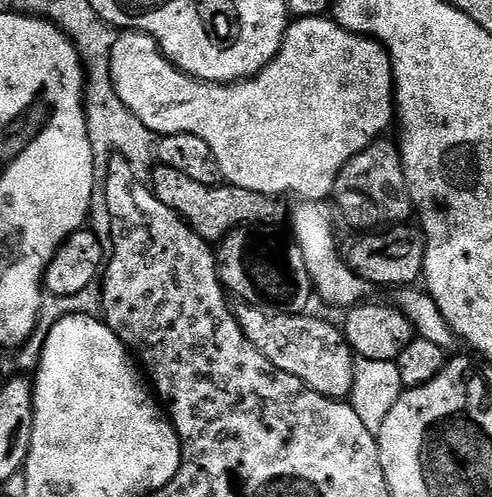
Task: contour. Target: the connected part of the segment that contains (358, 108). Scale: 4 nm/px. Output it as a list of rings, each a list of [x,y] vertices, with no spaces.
[[[306,16],[303,18],[296,18],[289,23],[288,33],[284,35],[284,41],[282,46],[278,50],[278,54],[269,62],[266,67],[259,72],[258,75],[252,77],[251,80],[237,80],[234,84],[207,84],[204,80],[196,80],[193,76],[188,76],[184,72],[180,71],[179,68],[175,68],[164,55],[160,53],[160,48],[154,42],[154,38],[150,38],[146,34],[141,32],[130,32],[125,31],[123,34],[117,35],[116,41],[114,42],[114,50],[110,54],[110,78],[114,78],[114,90],[118,90],[118,98],[122,98],[122,102],[126,102],[126,106],[134,114],[134,118],[139,118],[142,121],[142,126],[146,126],[152,131],[153,134],[159,134],[160,136],[169,136],[170,134],[198,134],[198,138],[203,138],[206,142],[210,142],[210,150],[214,150],[214,158],[218,158],[218,166],[220,167],[221,177],[227,183],[233,184],[234,186],[242,186],[242,190],[254,190],[258,194],[266,194],[273,198],[281,198],[280,196],[296,196],[292,198],[299,198],[300,200],[314,200],[317,202],[324,202],[331,197],[332,187],[334,182],[338,178],[338,174],[342,170],[342,166],[346,166],[346,162],[350,162],[350,158],[354,158],[358,153],[365,148],[366,145],[372,143],[373,140],[383,137],[384,132],[388,128],[388,123],[393,123],[394,120],[394,81],[392,79],[392,59],[388,57],[388,51],[385,50],[384,45],[378,40],[371,39],[359,32],[348,32],[336,23],[331,18],[325,18],[324,16]]]

